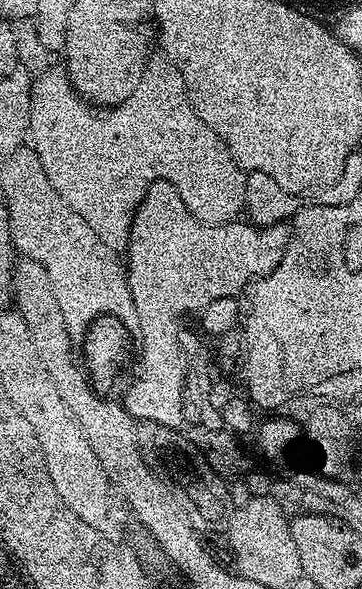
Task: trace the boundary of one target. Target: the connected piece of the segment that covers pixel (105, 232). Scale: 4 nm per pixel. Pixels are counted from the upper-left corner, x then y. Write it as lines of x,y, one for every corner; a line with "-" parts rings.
157,51
150,56
147,67
143,71
143,79
139,79
139,87
135,87
135,91
131,91
131,95
127,95
127,99
123,99
123,103
112,107
94,107
84,97
80,97
71,83
69,70
60,64
57,65
43,70
39,75
37,73
32,78
27,137
31,142
31,147
39,155
39,163
43,163
43,171
47,171
47,179
51,179
51,187
55,187
55,191
59,191
59,195
63,195
65,202
71,207
75,207
75,211
79,211
79,215
83,215
83,220
86,221
87,227
91,227
91,231
95,231
95,235
99,235
99,239
103,239
103,243
107,243
109,249
121,251
128,246
129,232
133,226
133,216
137,214
137,208
145,197
147,187
156,181
170,181
179,191
179,195
186,207
200,221
208,225
224,225
225,222
234,220
244,210
246,170
237,164
237,160
231,155
231,151
223,143
223,139
219,139
219,135
215,135
215,131
211,131
211,127
207,127
207,123
203,123
203,119
199,119
195,107
191,107
191,99
187,95
187,87
183,83
183,75
177,70
177,64
171,59
167,59
164,53

